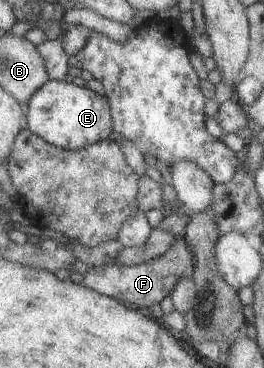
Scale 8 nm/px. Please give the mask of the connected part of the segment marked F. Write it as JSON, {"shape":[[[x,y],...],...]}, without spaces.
{"shape":[[[176,237],[176,242],[166,249],[163,255],[152,259],[147,263],[133,264],[126,266],[123,264],[90,266],[83,274],[83,285],[94,289],[103,295],[120,300],[127,306],[134,308],[147,307],[159,303],[161,299],[171,294],[173,284],[179,276],[192,277],[192,255],[190,249],[184,242],[184,237]]]}

